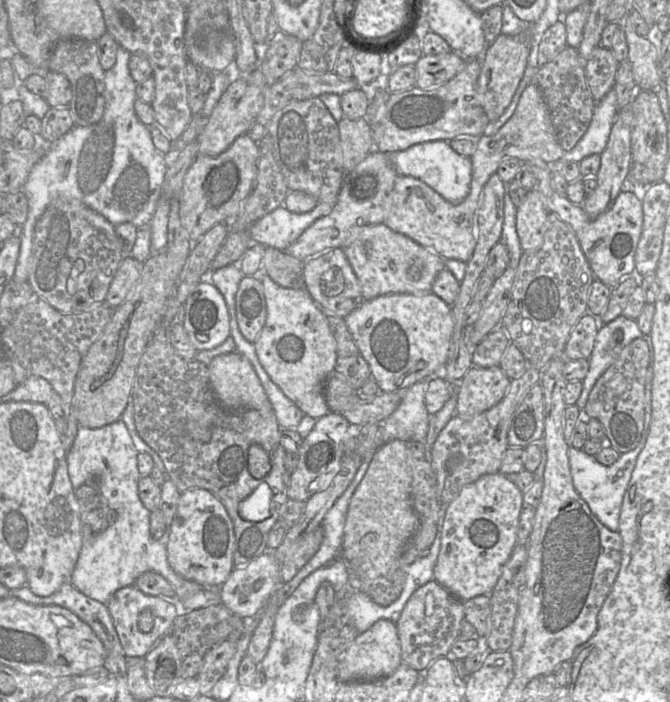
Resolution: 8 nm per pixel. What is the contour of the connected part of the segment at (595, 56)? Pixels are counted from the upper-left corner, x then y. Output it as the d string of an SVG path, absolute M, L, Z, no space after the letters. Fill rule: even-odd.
M597 46L584 62L585 75L592 96L599 102L614 87L619 67L611 48Z

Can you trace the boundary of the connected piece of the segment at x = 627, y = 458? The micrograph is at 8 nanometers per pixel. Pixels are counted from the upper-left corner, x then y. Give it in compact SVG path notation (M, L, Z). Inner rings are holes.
M643 429L637 446L627 453L620 454L618 460L610 466L600 464L594 456L586 454L582 449L568 447L568 459L575 490L587 503L595 517L612 532L619 532L624 494L646 440L647 429Z

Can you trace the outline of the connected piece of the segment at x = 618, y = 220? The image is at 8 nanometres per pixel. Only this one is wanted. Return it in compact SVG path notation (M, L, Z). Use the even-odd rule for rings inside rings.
M542 160L523 163L531 165L535 176L533 189L541 194L548 211L555 213L573 229L595 279L599 279L610 288L615 288L622 279L629 275L635 275L635 252L643 225L642 201L636 194L630 191L621 191L610 209L591 218L581 204L572 203L567 196L561 196L555 191L551 179L552 166Z

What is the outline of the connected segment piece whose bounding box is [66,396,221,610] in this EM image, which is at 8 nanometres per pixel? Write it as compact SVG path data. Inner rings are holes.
M130 396L130 400L128 401L124 412L122 413L121 418L116 420L115 422L113 422L109 425L103 426L101 428L98 428L98 429L90 429L90 428L86 428L86 427L79 427L77 435L74 439L73 445L72 445L71 449L67 452L67 455L66 455L67 470L68 470L68 475L69 475L72 487L75 490L75 492L76 492L76 489L78 489L83 484L86 484L86 485L91 486L93 488L98 488L100 493L107 500L109 507L116 512L117 519L111 526L109 526L103 533L101 533L93 541L88 541L88 543L83 544L82 549L81 549L80 554L79 554L79 557L78 557L78 560L77 560L76 565L74 567L74 570L73 570L73 572L72 572L70 578L69 578L69 582L78 591L80 591L81 593L83 593L87 597L107 605L110 598L113 596L113 594L118 589L134 585L135 580L142 573L147 572L147 571L154 571L154 572L162 575L172 585L172 587L175 590L176 598L177 598L177 600L179 600L179 606L180 606L181 610L195 610L195 609L199 609L199 608L202 608L202 607L210 606L214 603L221 603L220 602L219 588L203 588L203 586L201 586L200 584L198 584L194 581L187 580L187 579L181 577L180 575L178 575L176 572L174 572L174 570L170 567L170 565L168 563L166 545L161 543L158 540L154 540L154 539L151 538L150 533L149 533L149 523L150 523L150 513L151 512L144 507L144 505L141 502L141 500L139 498L139 495L138 495L138 482L139 482L139 479L140 479L140 473L138 471L137 456L138 456L138 453L142 453L142 452L149 454L151 456L151 458L153 459L154 465L161 471L161 473L163 474L165 479L166 480L169 479L168 473L166 471L165 465L164 465L161 457L140 438L140 436L138 435L138 433L136 431L136 427L135 427L135 424L134 424L134 405L133 405L133 401L131 399L131 396Z

